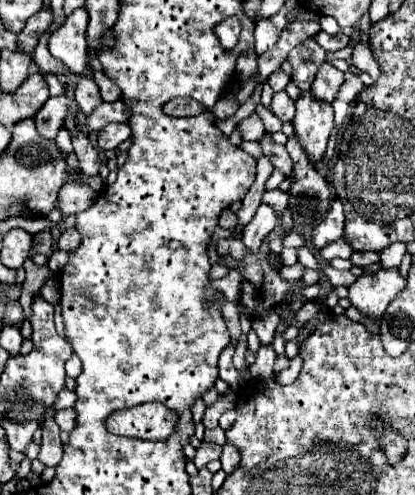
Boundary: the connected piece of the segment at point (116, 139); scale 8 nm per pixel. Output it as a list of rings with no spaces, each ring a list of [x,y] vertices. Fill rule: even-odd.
[[[108,124],[98,132],[98,146],[102,150],[114,150],[118,144],[122,144],[130,136],[128,124]]]

